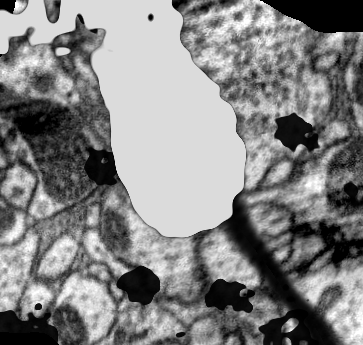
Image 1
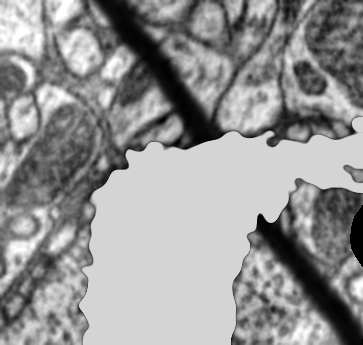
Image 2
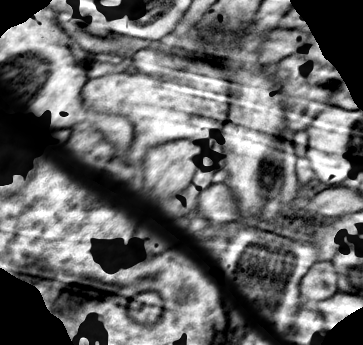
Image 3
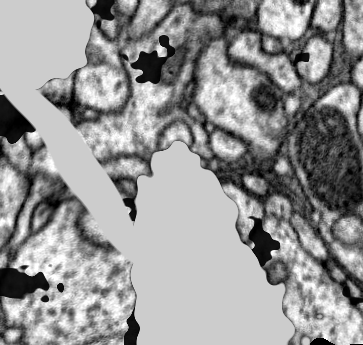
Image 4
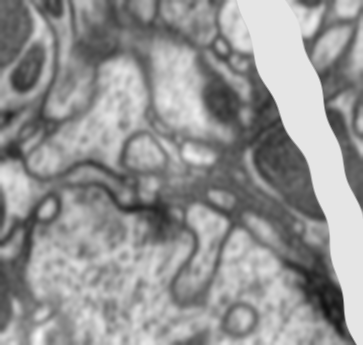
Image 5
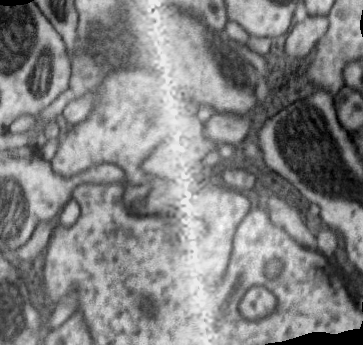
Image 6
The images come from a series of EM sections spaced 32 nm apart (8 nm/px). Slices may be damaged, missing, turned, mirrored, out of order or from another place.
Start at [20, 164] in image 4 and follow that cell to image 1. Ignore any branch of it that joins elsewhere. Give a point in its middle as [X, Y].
[306, 247]

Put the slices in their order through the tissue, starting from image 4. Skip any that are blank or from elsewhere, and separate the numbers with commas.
4, 2, 1, 5, 3, 6

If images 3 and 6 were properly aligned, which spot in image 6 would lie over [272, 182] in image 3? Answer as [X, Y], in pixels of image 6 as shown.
[246, 77]

